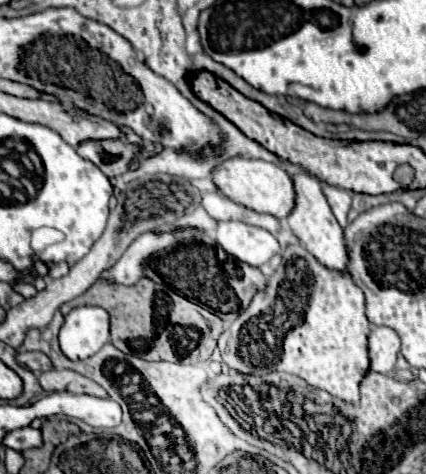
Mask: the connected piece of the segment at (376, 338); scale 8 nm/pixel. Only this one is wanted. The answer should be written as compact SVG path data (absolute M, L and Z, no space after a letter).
M376 327L368 337L368 351L370 351L370 369L378 373L388 373L394 369L396 355L400 351L398 333L390 327Z

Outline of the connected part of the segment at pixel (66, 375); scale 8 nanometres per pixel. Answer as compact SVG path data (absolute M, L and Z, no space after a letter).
M50 369L50 371L44 371L40 373L38 377L40 385L44 387L44 391L52 393L52 391L68 391L68 393L76 393L76 395L96 395L96 397L106 397L106 391L90 381L88 377L82 377L80 373L74 373L74 371L56 371L56 369Z

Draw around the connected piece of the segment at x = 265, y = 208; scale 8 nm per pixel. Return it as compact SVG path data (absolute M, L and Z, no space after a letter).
M232 157L222 161L214 169L214 185L224 197L232 199L234 203L240 203L258 213L270 213L278 219L288 217L290 209L294 207L294 187L292 187L290 175L282 171L278 165L262 161L262 159Z

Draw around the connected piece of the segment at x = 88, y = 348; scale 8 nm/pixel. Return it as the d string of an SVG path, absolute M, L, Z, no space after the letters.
M76 307L60 329L60 349L70 361L82 361L98 353L108 341L108 313L102 307Z

